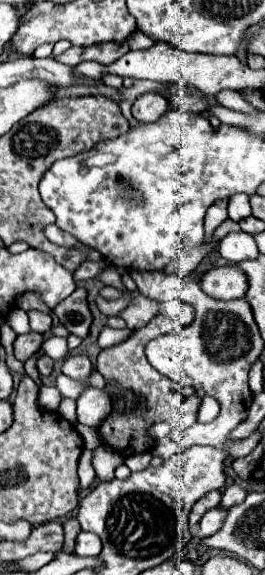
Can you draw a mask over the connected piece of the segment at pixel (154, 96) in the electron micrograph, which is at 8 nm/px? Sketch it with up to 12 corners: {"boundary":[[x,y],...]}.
{"boundary":[[144,93],[132,115],[144,123],[158,121],[168,111],[160,93]]}

